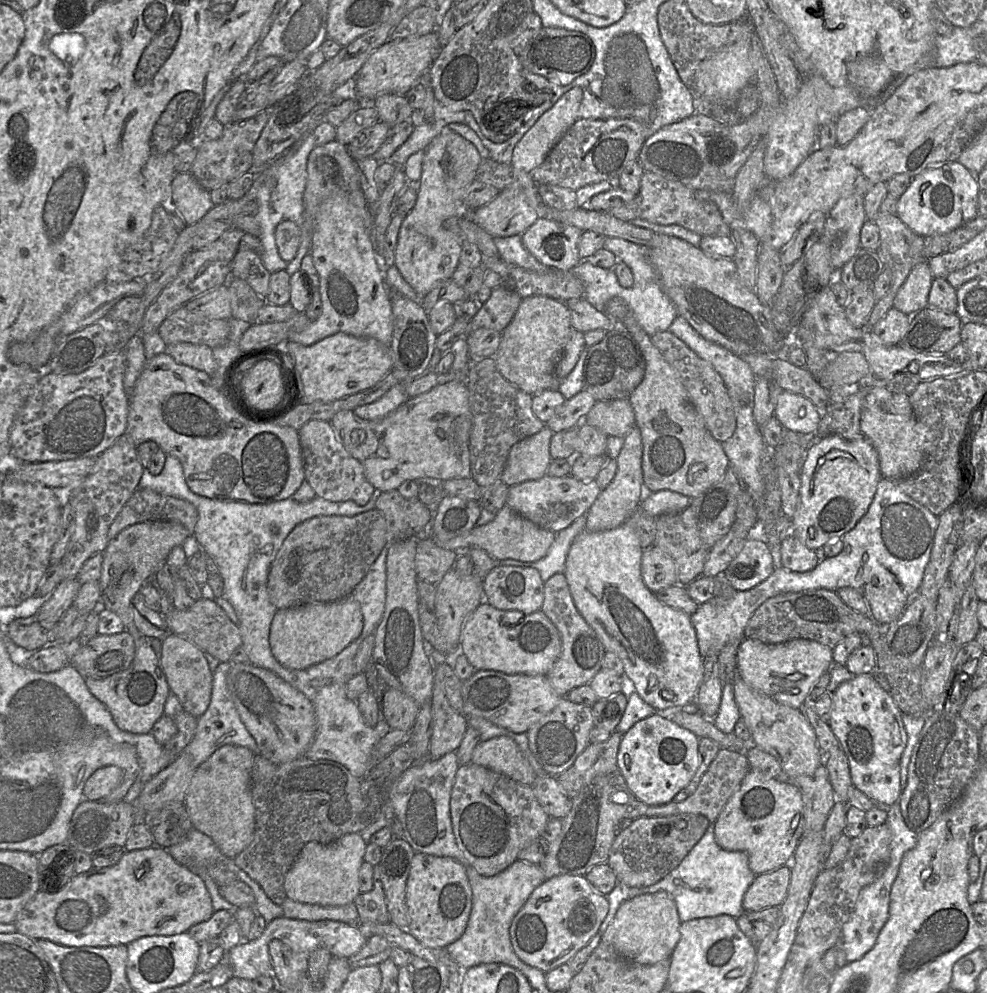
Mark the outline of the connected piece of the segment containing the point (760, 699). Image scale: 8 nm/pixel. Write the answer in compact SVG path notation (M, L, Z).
M739 677L733 680L733 690L740 717L751 733L753 744L775 757L781 766L782 772L792 779L796 779L811 776L821 764L824 765L825 755L821 752L815 733L801 709L791 708L775 702L768 696L749 687Z

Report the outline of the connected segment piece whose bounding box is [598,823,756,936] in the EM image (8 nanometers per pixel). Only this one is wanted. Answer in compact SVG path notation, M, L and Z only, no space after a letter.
M715 823L709 824L703 837L682 862L657 883L647 887L633 888L618 882L606 895L609 909L598 933L601 936L605 933L621 903L636 896L659 891L665 891L673 897L681 923L720 915L728 915L735 919L741 916L744 913L742 907L744 894L756 876L750 870L748 856L744 852L726 851L717 845L714 827Z

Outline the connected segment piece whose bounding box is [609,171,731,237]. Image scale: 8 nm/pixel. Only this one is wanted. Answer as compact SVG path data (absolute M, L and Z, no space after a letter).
M644 171L640 190L635 198L622 206L612 208L609 213L628 222L640 218L661 225L680 225L701 237L731 235L731 229L725 223L715 203L698 200L691 188L649 171Z

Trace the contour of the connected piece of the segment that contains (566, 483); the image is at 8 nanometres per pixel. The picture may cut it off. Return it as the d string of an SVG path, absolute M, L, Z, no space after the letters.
M572 476L551 477L526 481L509 487L506 505L539 527L558 533L570 526L591 508L601 489L595 480L579 481Z

